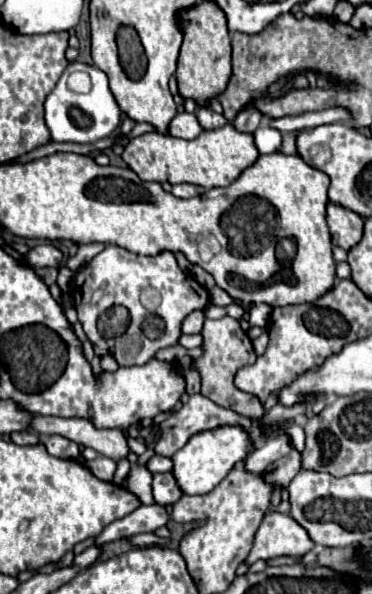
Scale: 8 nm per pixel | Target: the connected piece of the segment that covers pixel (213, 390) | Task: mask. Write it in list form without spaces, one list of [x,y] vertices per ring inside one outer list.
[[[205,319],[205,325],[203,325],[203,347],[205,347],[205,353],[203,357],[195,359],[193,361],[193,367],[201,373],[201,393],[205,397],[209,397],[213,403],[225,407],[225,409],[231,409],[243,417],[249,417],[249,419],[255,419],[261,423],[261,437],[259,441],[265,441],[269,437],[275,437],[275,435],[281,435],[285,433],[285,429],[281,427],[283,421],[279,423],[273,423],[273,425],[265,425],[261,419],[263,415],[267,413],[265,405],[259,401],[257,395],[251,395],[251,393],[243,393],[235,387],[233,379],[235,379],[235,371],[239,371],[239,367],[247,367],[251,363],[255,363],[255,357],[253,357],[253,351],[251,347],[235,347],[235,331],[219,331],[219,319],[213,321],[213,319]]]

